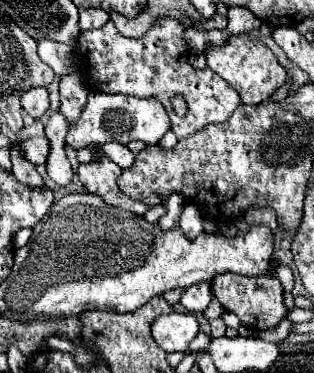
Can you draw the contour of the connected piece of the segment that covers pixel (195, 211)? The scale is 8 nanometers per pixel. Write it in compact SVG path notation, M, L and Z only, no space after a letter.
M186 205L182 217L180 217L180 229L186 233L188 239L194 239L198 233L202 233L202 209L198 205Z

